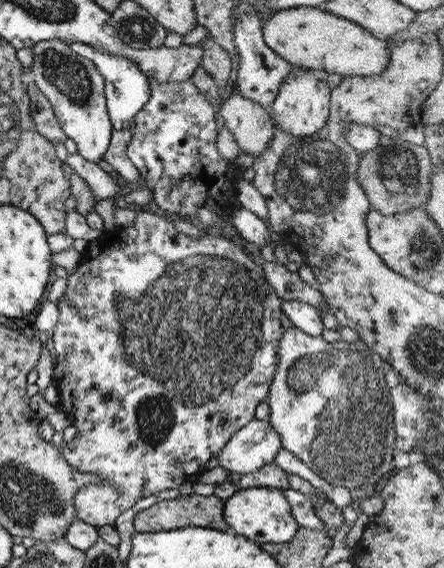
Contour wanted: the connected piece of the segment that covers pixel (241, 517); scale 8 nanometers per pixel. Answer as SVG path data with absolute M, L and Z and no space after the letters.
M279 488L236 489L230 497L224 500L222 517L230 532L250 539L258 545L261 543L287 543L299 529Z

